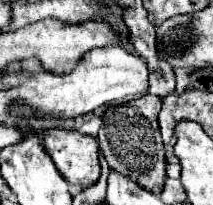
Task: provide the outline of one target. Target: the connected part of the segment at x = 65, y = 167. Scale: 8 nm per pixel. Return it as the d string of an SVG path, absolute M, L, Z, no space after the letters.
M51 129L43 137L43 147L69 183L75 183L81 189L97 183L101 165L99 145L93 137L81 135L77 131Z

